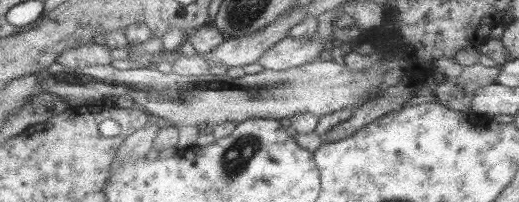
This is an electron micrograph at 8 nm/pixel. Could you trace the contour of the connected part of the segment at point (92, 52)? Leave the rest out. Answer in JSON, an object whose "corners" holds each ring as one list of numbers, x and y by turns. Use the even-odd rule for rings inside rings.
{"corners":[[95,41,69,49,59,57,61,64,69,67,87,67,97,65,113,65,113,48,101,45]]}

